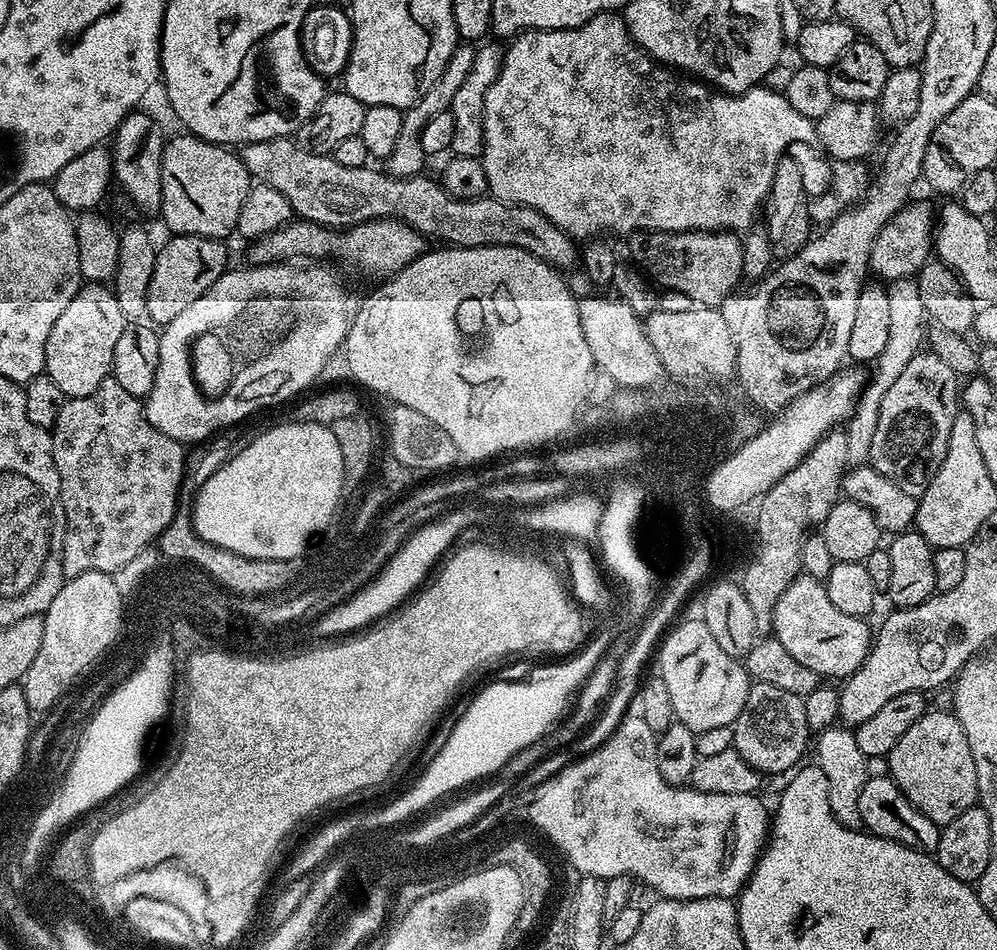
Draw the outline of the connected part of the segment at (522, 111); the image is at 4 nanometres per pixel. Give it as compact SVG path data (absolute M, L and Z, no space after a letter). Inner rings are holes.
M603 12L594 18L590 18L590 22L586 22L577 28L549 28L547 30L525 30L511 41L512 44L506 48L504 52L504 61L500 67L498 78L494 78L494 86L490 86L490 90L486 90L486 102L484 103L484 155L482 163L484 173L486 174L486 182L488 183L488 192L493 200L501 200L507 204L521 204L527 208L538 210L538 214L542 214L554 222L554 226L558 226L567 236L572 237L577 242L588 242L593 238L599 237L600 231L604 232L624 232L623 234L631 234L637 230L645 232L726 232L733 231L737 234L743 233L745 230L757 223L758 217L762 212L762 205L769 198L771 183L774 182L774 170L778 164L780 156L785 155L789 151L791 144L812 144L816 139L816 125L813 120L806 118L802 114L798 114L798 110L794 110L794 106L790 106L790 102L784 97L783 91L772 88L764 88L765 86L757 86L747 88L744 92L729 94L721 92L707 84L702 80L689 78L687 75L681 74L679 71L673 70L663 64L657 64L651 56L647 56L639 46L632 41L628 28L624 25L623 15L616 12Z

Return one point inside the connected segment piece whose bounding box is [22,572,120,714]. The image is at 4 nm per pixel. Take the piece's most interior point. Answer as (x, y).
(83, 618)

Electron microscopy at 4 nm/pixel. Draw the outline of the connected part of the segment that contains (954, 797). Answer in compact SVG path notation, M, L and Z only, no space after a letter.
M925 711L924 716L918 718L918 722L914 722L914 726L910 726L906 734L902 734L902 738L898 738L894 750L888 752L886 763L887 775L891 776L892 781L904 791L906 798L910 798L912 805L922 810L926 818L930 818L930 822L941 826L954 822L954 818L958 818L962 810L977 803L978 774L974 774L974 754L970 754L970 742L966 742L966 734L958 718L951 711Z

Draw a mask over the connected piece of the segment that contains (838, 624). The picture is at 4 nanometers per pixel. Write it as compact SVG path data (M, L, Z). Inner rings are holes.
M801 574L786 586L782 598L776 600L772 615L771 635L793 658L798 658L802 666L814 670L821 678L853 676L864 664L868 649L872 646L873 633L863 619L850 614L842 614L834 602L830 602L823 583L813 576Z

